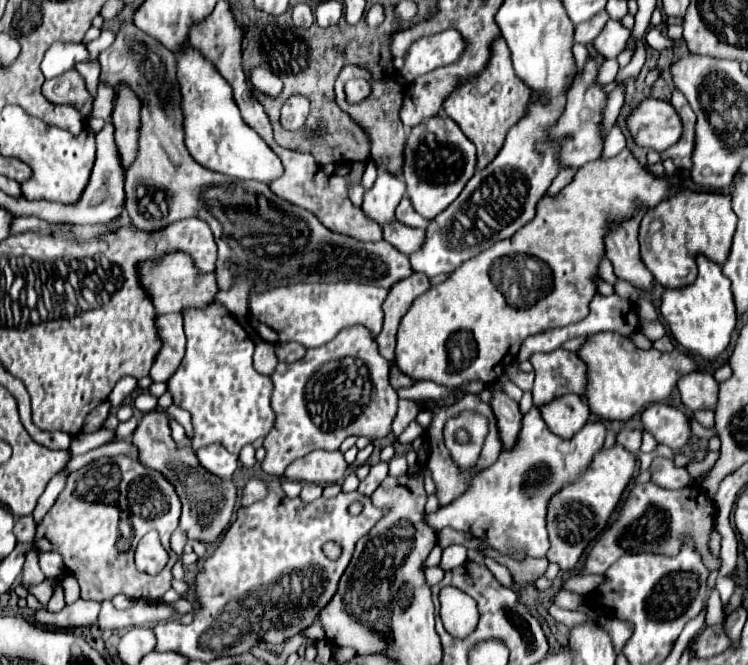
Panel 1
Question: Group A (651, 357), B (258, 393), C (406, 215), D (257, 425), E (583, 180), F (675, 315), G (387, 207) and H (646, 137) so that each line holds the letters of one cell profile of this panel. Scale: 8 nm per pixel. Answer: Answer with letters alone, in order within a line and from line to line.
A
B D
C
E
F
G
H

